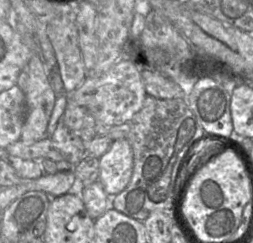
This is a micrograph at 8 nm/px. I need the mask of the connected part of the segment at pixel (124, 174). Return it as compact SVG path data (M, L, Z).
M126 139L115 140L99 158L98 181L109 196L115 196L129 184L133 173L133 151Z

